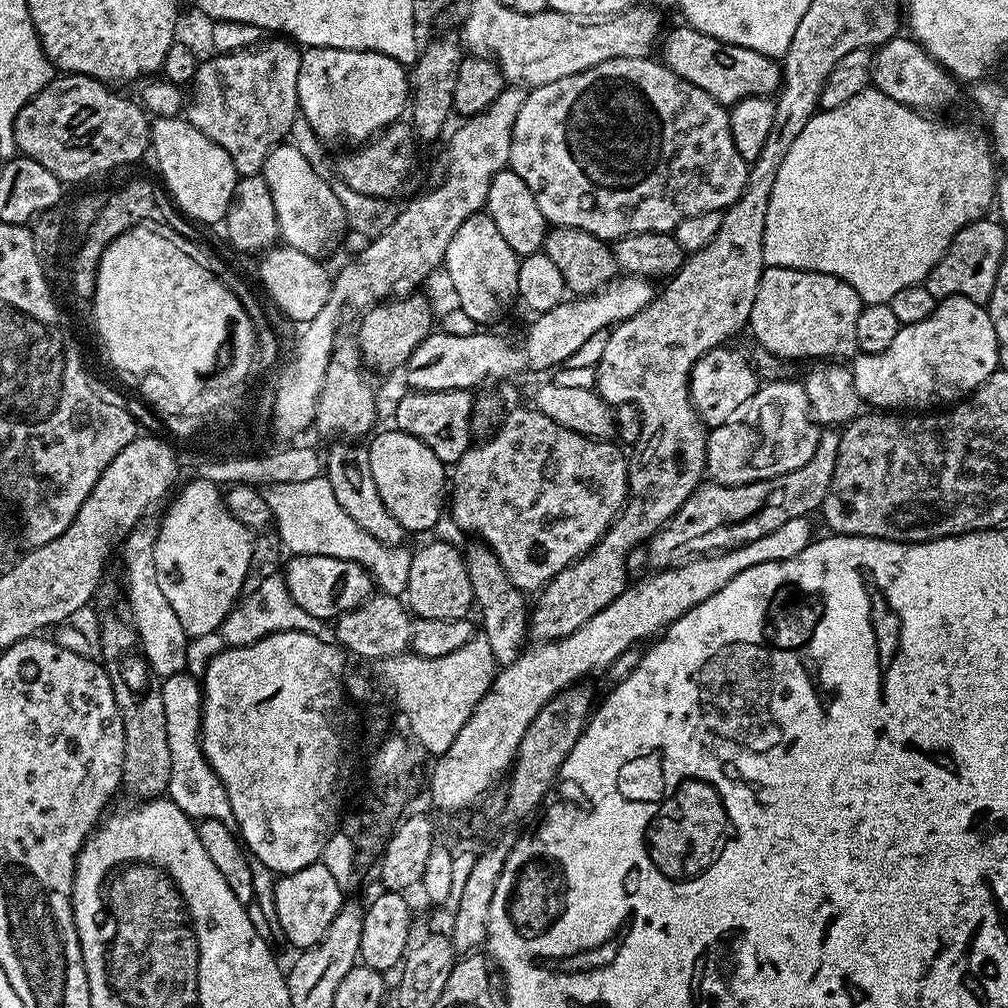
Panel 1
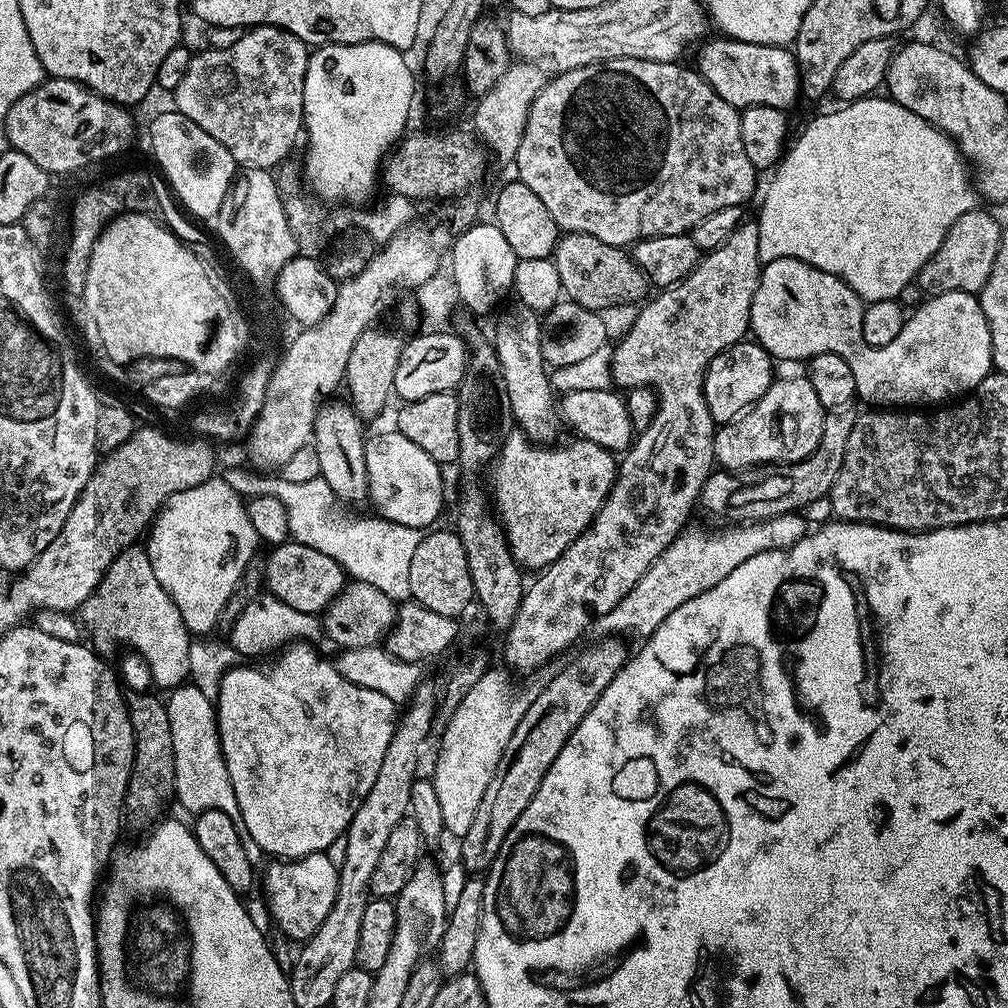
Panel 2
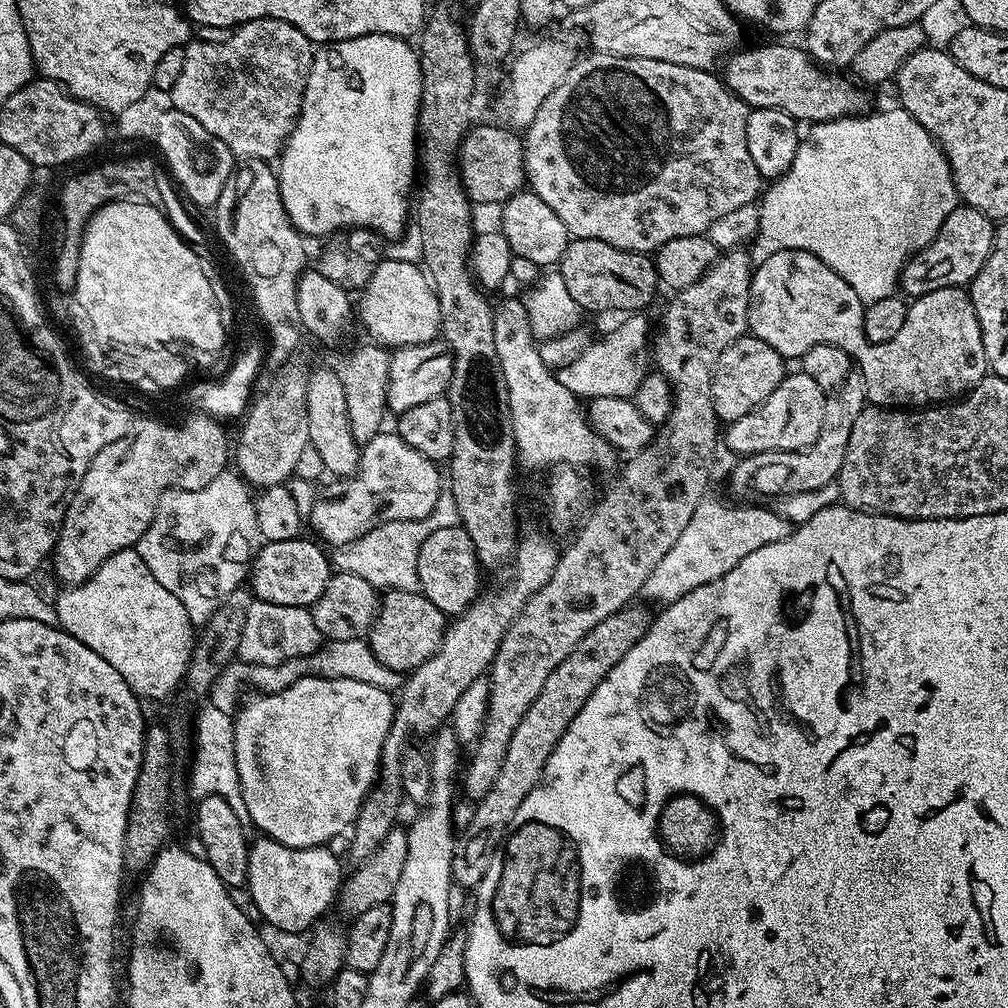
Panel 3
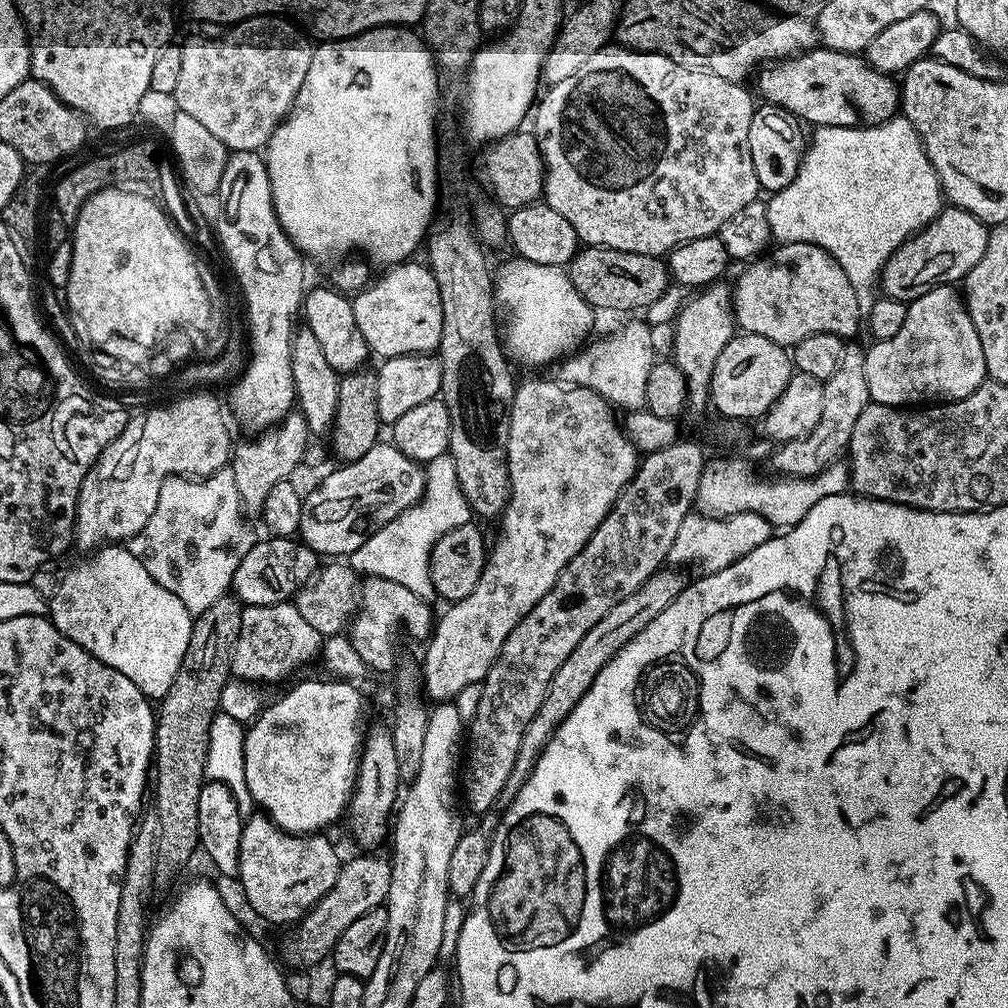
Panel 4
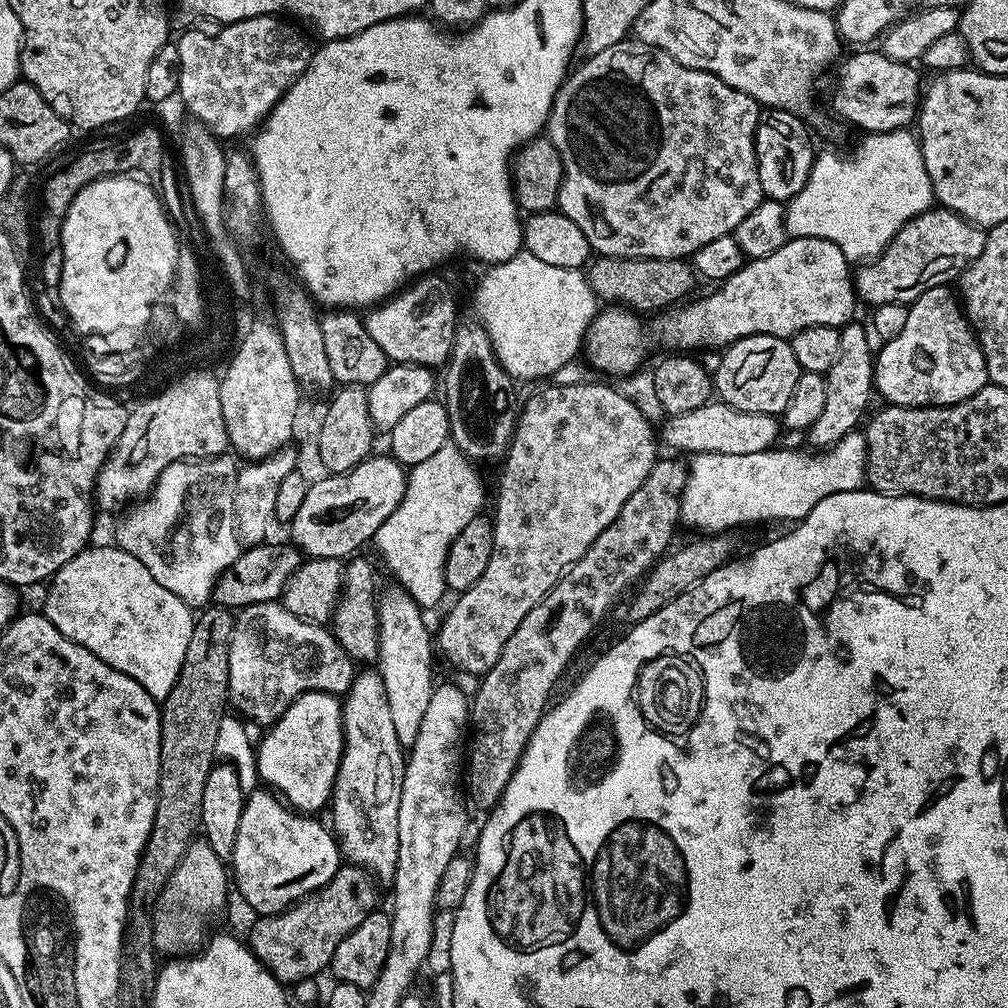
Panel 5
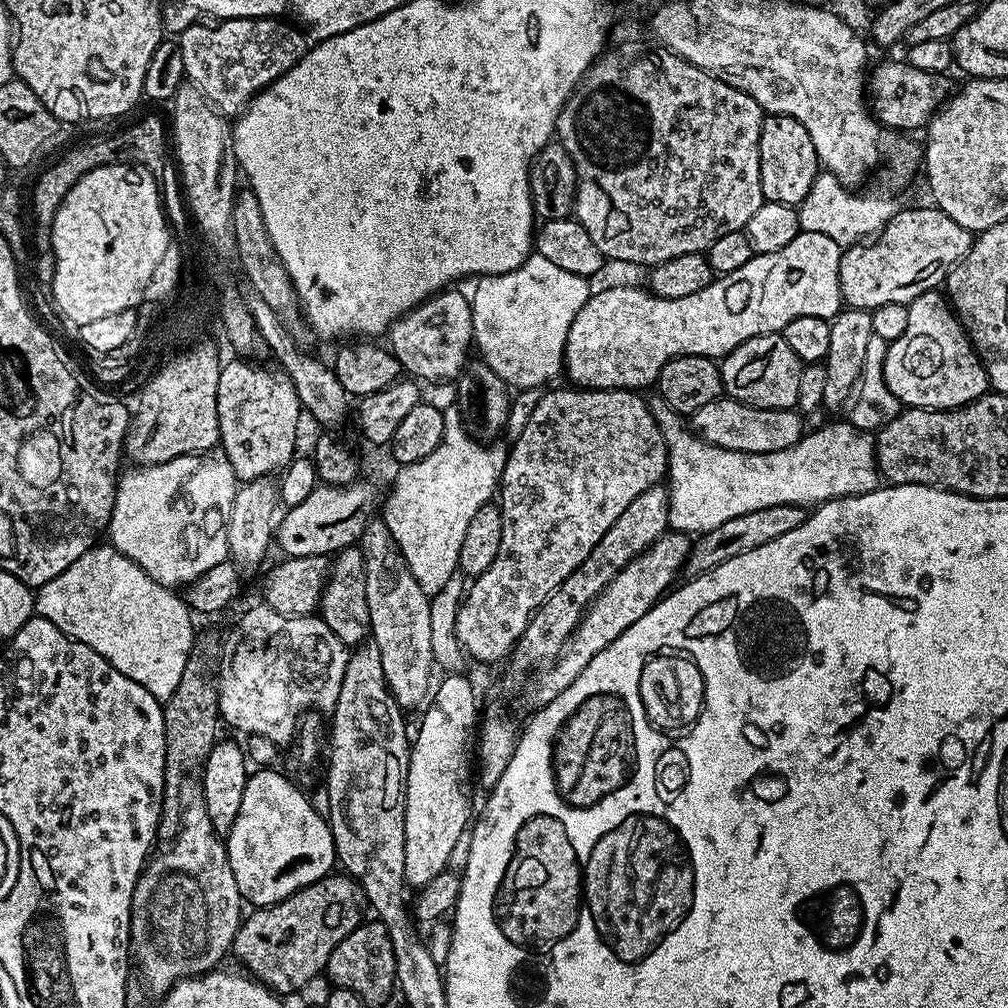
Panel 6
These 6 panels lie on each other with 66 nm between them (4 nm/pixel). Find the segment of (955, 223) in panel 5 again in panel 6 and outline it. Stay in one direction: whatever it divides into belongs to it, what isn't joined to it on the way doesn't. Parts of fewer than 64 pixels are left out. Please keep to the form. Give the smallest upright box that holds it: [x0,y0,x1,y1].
[840,207,974,310]

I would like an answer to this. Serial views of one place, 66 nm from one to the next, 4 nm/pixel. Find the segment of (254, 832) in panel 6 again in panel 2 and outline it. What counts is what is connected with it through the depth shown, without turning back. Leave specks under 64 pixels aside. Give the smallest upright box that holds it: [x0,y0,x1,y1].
[262,852,340,940]

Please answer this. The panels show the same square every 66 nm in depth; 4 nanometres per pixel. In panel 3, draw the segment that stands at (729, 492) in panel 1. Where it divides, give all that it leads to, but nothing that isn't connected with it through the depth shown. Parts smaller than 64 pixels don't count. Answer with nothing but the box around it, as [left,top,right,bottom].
[728,374,865,498]

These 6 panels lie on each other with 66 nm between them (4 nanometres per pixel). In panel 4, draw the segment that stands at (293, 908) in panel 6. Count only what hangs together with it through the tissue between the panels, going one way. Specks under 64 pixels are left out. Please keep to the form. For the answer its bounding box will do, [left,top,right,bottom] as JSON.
[283,854,392,970]

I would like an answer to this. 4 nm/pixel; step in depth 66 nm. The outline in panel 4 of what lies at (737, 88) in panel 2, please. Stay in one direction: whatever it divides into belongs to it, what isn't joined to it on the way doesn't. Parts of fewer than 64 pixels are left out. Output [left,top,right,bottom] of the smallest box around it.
[754,46,901,128]

